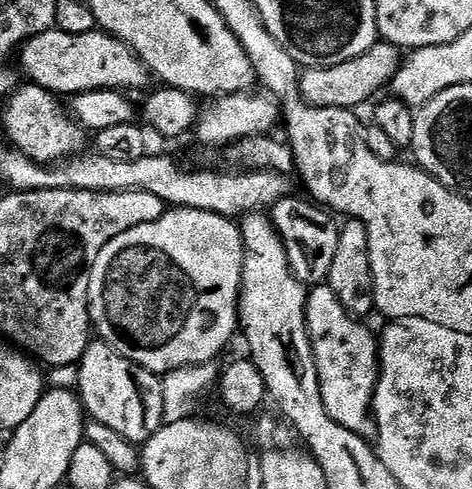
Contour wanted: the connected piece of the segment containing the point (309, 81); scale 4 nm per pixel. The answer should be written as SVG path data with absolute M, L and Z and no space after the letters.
M385 42L373 44L360 58L340 62L327 68L308 68L301 74L300 95L307 104L315 108L345 108L358 110L365 100L370 100L382 87L389 85L398 72L400 63L399 49Z

